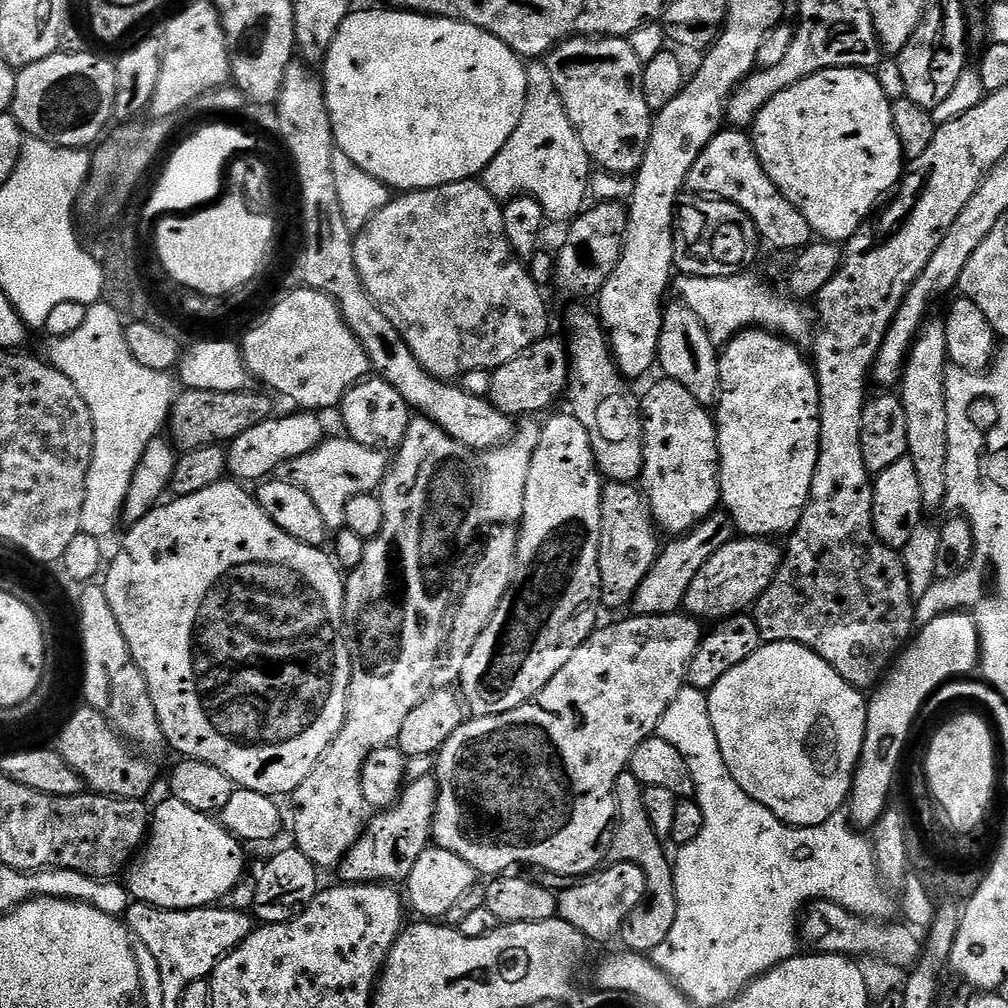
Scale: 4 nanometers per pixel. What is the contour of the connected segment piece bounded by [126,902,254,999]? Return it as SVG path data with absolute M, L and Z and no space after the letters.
M129 903L126 913L128 931L138 941L139 947L144 947L152 955L156 972L160 975L159 991L162 996L181 999L182 990L186 990L190 982L208 980L220 959L233 952L254 931L253 917L247 911L231 912L224 907L209 906L175 912L149 904Z

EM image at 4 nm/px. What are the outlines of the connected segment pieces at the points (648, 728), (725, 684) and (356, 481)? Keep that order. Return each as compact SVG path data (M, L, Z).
M673 614L671 616L637 616L629 615L629 620L620 620L617 624L597 627L591 636L574 650L570 662L538 690L533 700L527 700L522 706L514 710L506 710L506 714L493 716L478 716L465 719L454 734L440 747L436 758L436 784L440 793L436 799L436 813L432 819L432 840L435 847L445 848L458 858L466 858L470 866L474 866L477 874L492 878L497 874L507 873L515 864L533 864L536 868L545 868L556 876L572 876L568 878L583 878L599 869L605 863L608 847L612 844L612 833L616 822L616 783L624 773L638 746L648 736L656 735L656 727L666 714L666 706L678 698L678 694L686 687L688 679L688 663L694 658L698 646L703 642L706 632L701 621L687 614Z
M794 642L761 643L759 650L750 654L746 662L738 662L738 666L726 670L726 674L722 674L716 685L707 689L707 693L710 726L714 726L714 738L718 738L718 750L722 754L722 762L726 762L726 770L730 770L734 782L738 782L738 786L742 786L742 790L746 790L746 794L750 794L754 802L762 802L762 806L766 806L766 810L770 810L783 824L793 824L796 828L813 828L824 824L834 813L841 811L847 805L856 764L862 754L868 705L865 693L852 684L847 684L817 652L812 652L809 648Z
M339 435L333 440L332 437L324 439L313 452L287 460L282 469L283 479L294 482L298 490L306 490L306 494L314 498L314 506L322 510L322 522L326 522L330 530L341 527L350 498L358 498L358 494L376 494L381 491L390 467L389 453L370 450L370 446L362 446L349 440L347 435Z

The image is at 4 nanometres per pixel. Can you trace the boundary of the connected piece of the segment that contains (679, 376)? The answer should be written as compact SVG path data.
M683 302L669 303L664 309L664 321L660 331L660 345L656 351L658 368L667 379L678 382L698 398L705 406L715 405L720 399L720 357L718 345L708 333L708 325Z

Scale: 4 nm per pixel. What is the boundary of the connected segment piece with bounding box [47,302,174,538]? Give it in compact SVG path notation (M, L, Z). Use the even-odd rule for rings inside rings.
M103 302L88 305L86 322L74 334L57 336L49 339L48 360L53 369L61 376L70 378L74 386L78 386L78 394L82 394L82 402L90 410L90 418L94 422L94 454L90 462L90 470L86 474L86 498L82 502L81 533L85 536L105 538L121 523L120 511L126 502L126 490L130 490L130 478L134 478L134 470L138 470L138 462L142 462L142 450L146 450L148 441L161 435L172 414L174 391L173 377L167 372L146 370L130 354L130 346L126 346L124 329L125 317Z

